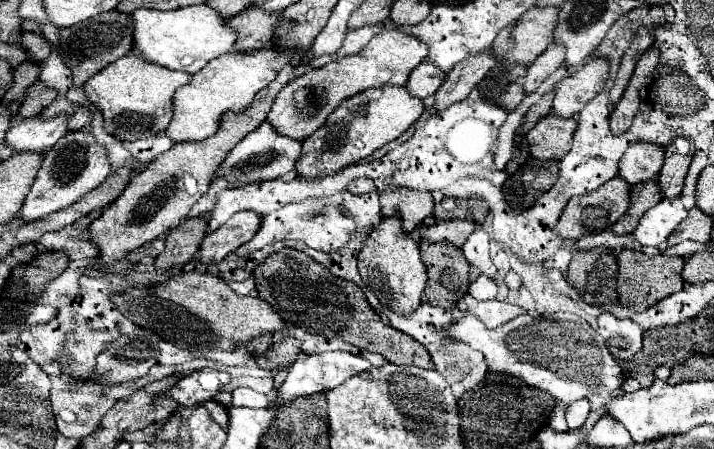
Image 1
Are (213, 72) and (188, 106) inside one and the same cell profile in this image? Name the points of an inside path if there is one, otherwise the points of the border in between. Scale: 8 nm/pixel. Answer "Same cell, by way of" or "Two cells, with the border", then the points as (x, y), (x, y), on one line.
Same cell, by way of (201, 90)

